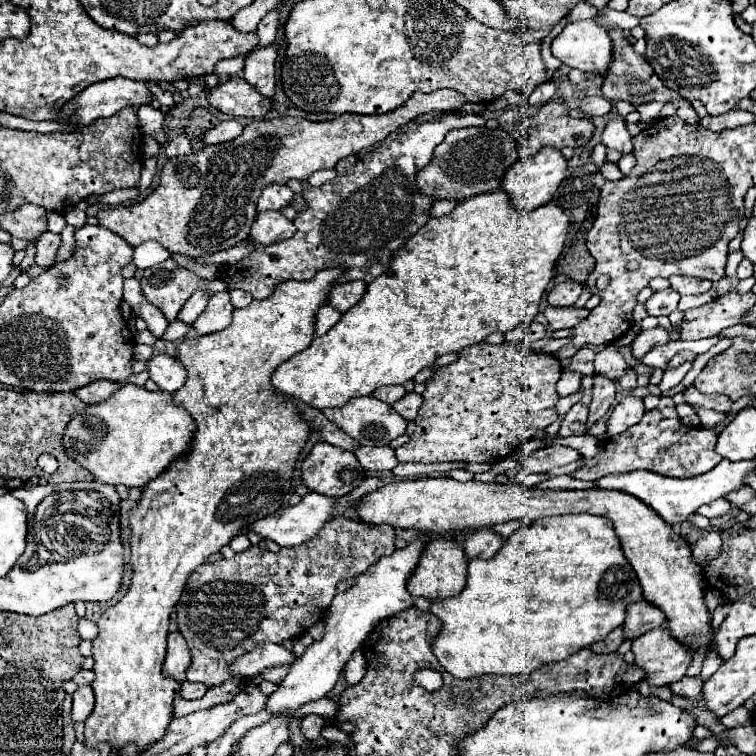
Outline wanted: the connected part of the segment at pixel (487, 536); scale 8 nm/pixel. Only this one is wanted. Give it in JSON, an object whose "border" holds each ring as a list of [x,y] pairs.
{"border":[[[480,528],[466,534],[462,548],[468,560],[474,560],[474,558],[488,560],[502,548],[502,544],[504,544],[504,538],[492,532],[492,528]]]}

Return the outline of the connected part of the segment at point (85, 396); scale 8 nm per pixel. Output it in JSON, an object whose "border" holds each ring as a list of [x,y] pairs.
{"border":[[[100,380],[100,382],[94,382],[94,384],[88,384],[80,390],[76,390],[76,396],[86,402],[86,404],[100,404],[104,400],[108,400],[116,390],[120,388],[120,384],[116,382],[106,382],[106,380]]]}

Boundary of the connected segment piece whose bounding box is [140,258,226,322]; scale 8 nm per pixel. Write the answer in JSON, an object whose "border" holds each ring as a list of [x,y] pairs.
{"border":[[[172,258],[146,268],[140,284],[144,298],[156,306],[168,322],[176,320],[176,314],[192,296],[192,292],[204,290],[212,296],[216,292],[226,291],[226,284],[220,279],[198,278],[192,270],[178,266]]]}

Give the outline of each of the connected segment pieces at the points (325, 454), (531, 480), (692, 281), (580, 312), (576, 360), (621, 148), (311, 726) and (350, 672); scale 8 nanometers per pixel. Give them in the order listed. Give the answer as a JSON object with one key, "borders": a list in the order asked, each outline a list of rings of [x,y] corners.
{"borders":[[[[318,442],[312,456],[302,462],[302,480],[312,492],[340,498],[366,478],[364,468],[354,452],[342,450],[328,442]]],[[[520,472],[516,478],[514,478],[514,482],[516,484],[522,484],[522,486],[536,486],[536,484],[540,484],[542,480],[546,480],[548,476],[546,474],[528,474],[528,472]]],[[[670,276],[670,284],[678,294],[700,294],[712,288],[710,280],[696,276]]],[[[548,306],[544,310],[544,318],[548,322],[548,326],[552,330],[562,330],[562,328],[574,328],[580,320],[584,320],[590,314],[590,310],[586,308],[576,308],[576,306],[568,306],[568,308],[554,308]]],[[[588,346],[580,348],[580,350],[572,356],[570,366],[566,366],[564,370],[566,370],[566,372],[578,372],[578,374],[582,374],[582,376],[588,376],[588,374],[592,376],[592,374],[594,374],[594,350],[588,348]]],[[[612,118],[602,132],[602,142],[608,148],[618,150],[620,154],[632,154],[632,140],[626,130],[626,122],[622,118]]],[[[308,714],[302,720],[302,732],[308,740],[316,740],[320,736],[320,728],[324,726],[324,718],[318,714]]],[[[356,650],[356,652],[352,654],[352,658],[348,660],[348,664],[344,666],[344,678],[346,678],[346,684],[348,684],[348,686],[358,684],[358,682],[362,680],[364,672],[366,672],[366,660],[364,660],[364,654],[362,654],[362,650]]]]}

